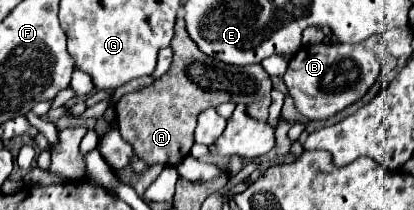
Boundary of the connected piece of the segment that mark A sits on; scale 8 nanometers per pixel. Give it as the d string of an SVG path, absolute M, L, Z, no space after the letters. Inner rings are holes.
M177 17L175 35L171 39L173 61L171 69L153 81L153 85L127 93L115 105L117 125L121 119L121 135L129 139L137 155L145 159L149 165L177 165L179 159L189 155L193 143L193 129L197 115L207 107L217 107L221 103L243 103L247 107L247 115L257 121L267 121L267 111L271 105L271 79L267 71L259 65L223 65L199 51L199 47L191 41L185 31L185 19Z

